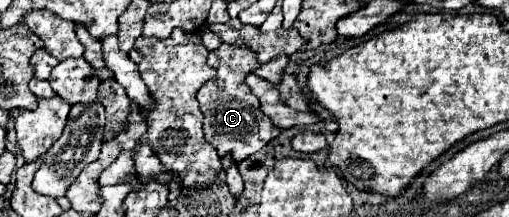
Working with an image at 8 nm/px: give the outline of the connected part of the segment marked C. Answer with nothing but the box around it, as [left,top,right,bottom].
[197,43,275,163]

